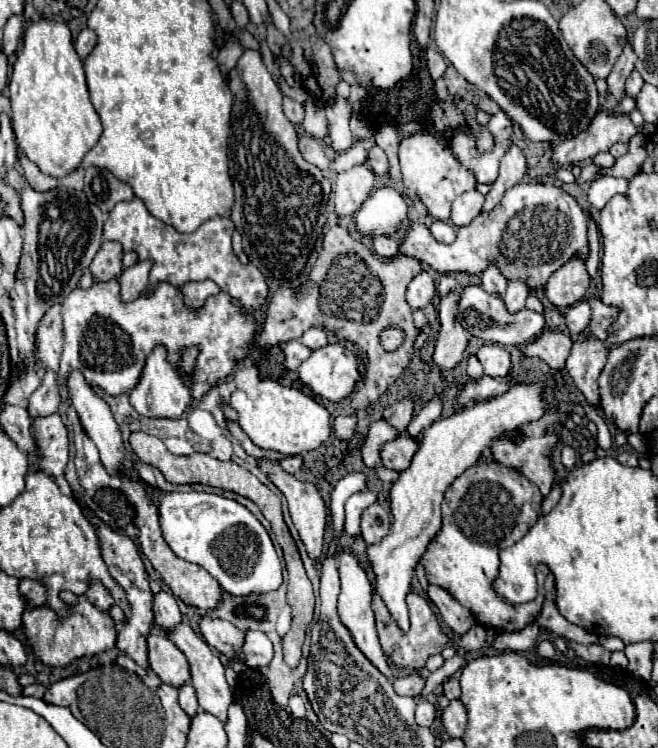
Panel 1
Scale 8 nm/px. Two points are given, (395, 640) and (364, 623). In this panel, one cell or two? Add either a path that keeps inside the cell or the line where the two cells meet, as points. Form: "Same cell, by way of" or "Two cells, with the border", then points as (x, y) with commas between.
Two cells, with the border (374, 592), (372, 608), (376, 619), (376, 628), (382, 650), (389, 659)

